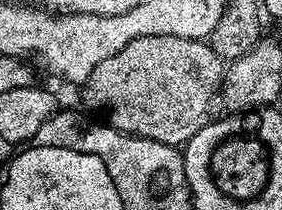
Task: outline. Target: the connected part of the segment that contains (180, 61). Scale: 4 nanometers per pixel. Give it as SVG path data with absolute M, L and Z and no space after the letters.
M172 35L137 37L137 41L129 41L125 49L113 53L113 57L105 57L105 61L101 61L101 65L89 73L82 91L88 105L103 111L102 118L117 130L182 148L193 137L193 133L203 127L211 102L215 95L217 99L220 94L224 74L224 60L219 58L207 41Z

